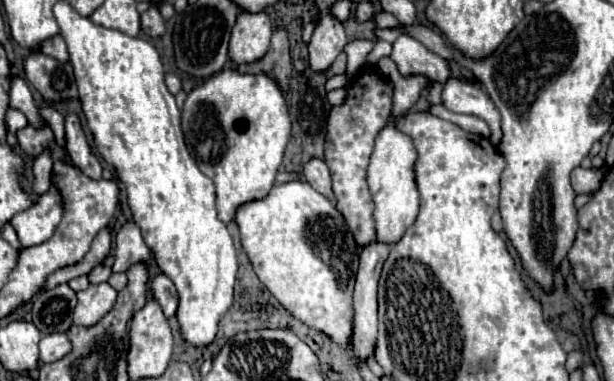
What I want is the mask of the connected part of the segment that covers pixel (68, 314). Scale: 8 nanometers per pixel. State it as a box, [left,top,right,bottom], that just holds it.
[32,283,76,335]

